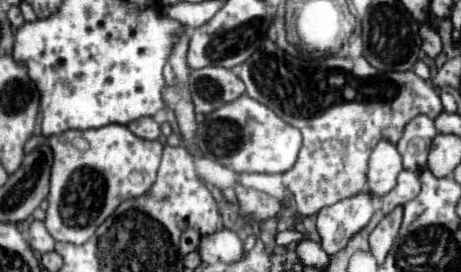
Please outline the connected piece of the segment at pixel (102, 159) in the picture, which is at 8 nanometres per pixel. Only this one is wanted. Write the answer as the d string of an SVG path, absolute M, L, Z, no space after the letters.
M102 126L92 130L68 130L48 138L54 162L50 172L50 192L46 228L60 242L84 244L96 228L128 198L142 196L156 180L162 158L162 144L134 136L126 126Z

